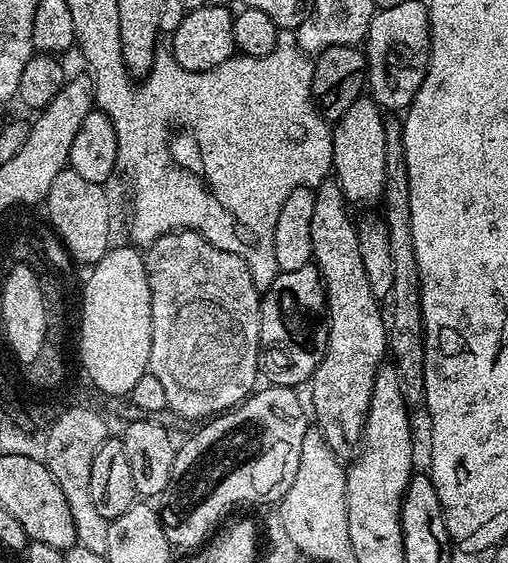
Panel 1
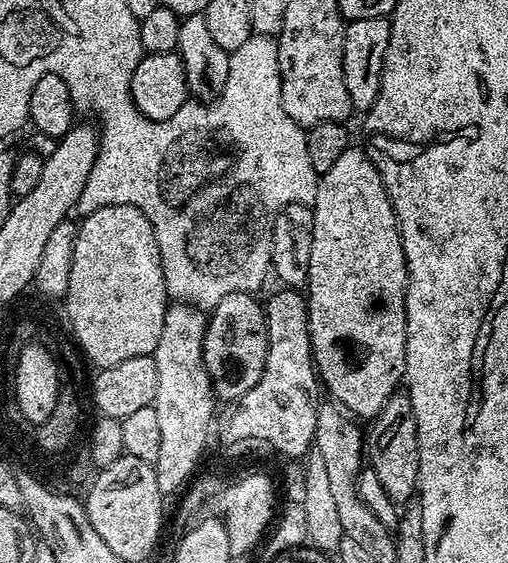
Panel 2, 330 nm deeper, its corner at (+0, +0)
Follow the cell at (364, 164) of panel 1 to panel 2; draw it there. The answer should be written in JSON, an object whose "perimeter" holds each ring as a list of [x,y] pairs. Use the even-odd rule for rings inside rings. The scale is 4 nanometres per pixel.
{"perimeter":[[[350,146],[338,157],[334,166],[326,170],[316,182],[316,196],[310,205],[314,218],[314,242],[310,242],[310,270],[306,285],[308,301],[308,329],[312,343],[312,362],[316,365],[319,383],[328,387],[328,392],[339,407],[347,410],[353,417],[371,418],[382,410],[382,406],[401,387],[406,370],[406,294],[408,293],[408,267],[404,257],[404,247],[400,241],[400,224],[396,221],[396,211],[388,197],[380,171],[374,166],[363,147]]]}

